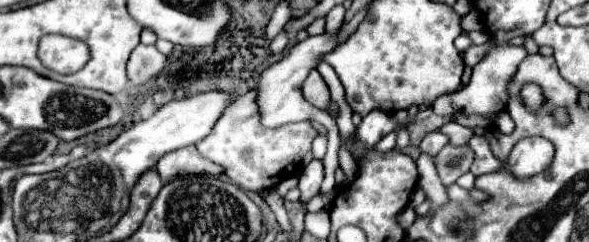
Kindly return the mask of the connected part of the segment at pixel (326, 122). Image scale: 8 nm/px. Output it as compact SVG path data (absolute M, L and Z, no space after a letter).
M321 34L321 36L309 36L307 40L295 44L289 54L281 60L281 62L275 62L271 64L267 70L263 70L263 74L259 76L257 84L255 84L255 94L257 94L257 108L259 108L259 116L261 116L261 124L265 128L279 128L279 126L285 126L285 124L291 124L293 118L297 118L299 122L301 120L317 120L328 130L328 143L327 152L323 158L323 164L325 164L325 180L321 184L321 194L329 194L333 188L335 188L335 178L333 178L333 172L338 164L338 150L341 146L341 140L339 138L339 130L336 121L325 111L307 104L307 100L301 96L301 84L303 80L307 78L309 70L317 66L319 62L319 56L335 50L339 46L339 40L337 36L329 36L329 34Z

